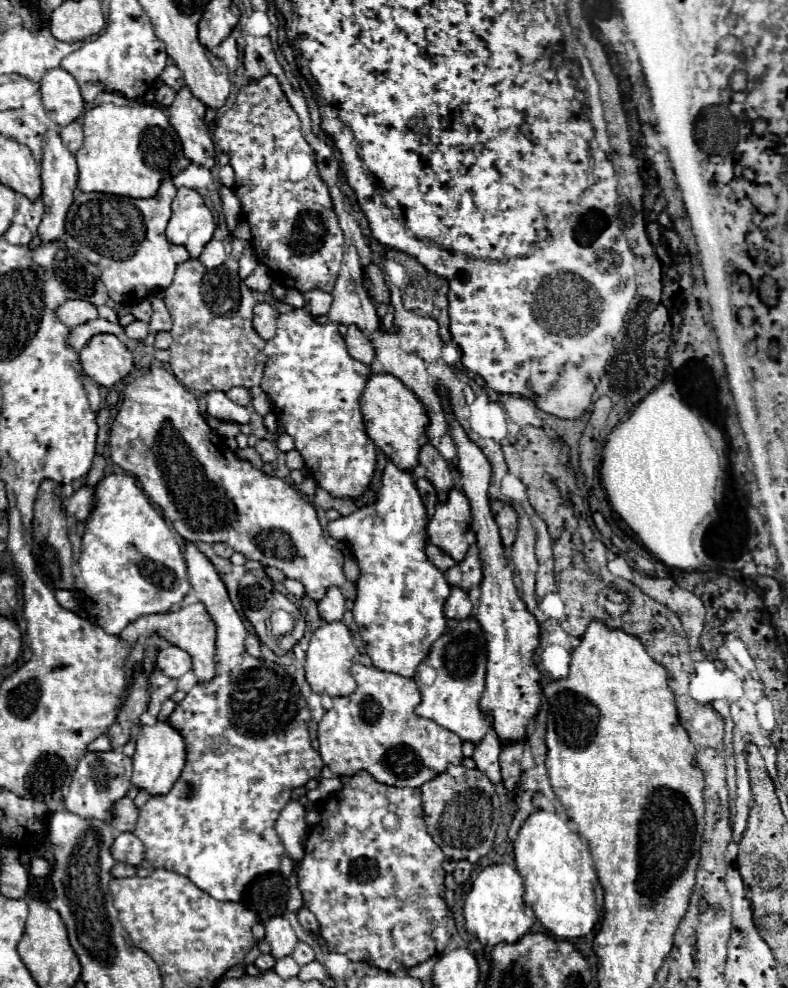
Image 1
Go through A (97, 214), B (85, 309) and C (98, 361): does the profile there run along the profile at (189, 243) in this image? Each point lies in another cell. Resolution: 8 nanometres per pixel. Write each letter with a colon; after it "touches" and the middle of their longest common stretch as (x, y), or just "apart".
A: touches (167, 224)
B: apart
C: apart

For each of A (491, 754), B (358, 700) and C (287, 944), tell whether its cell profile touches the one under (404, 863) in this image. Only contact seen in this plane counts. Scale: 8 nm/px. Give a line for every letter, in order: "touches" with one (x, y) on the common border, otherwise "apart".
A: apart
B: touches (379, 781)
C: apart

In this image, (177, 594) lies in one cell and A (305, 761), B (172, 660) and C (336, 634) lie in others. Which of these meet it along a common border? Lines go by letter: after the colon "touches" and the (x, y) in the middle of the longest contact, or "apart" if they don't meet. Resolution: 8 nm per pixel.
A: touches (186, 568)
B: apart
C: apart

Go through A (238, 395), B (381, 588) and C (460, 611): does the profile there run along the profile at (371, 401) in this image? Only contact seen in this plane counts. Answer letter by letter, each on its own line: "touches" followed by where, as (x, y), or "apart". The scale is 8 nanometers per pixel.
A: apart
B: touches (400, 467)
C: apart

